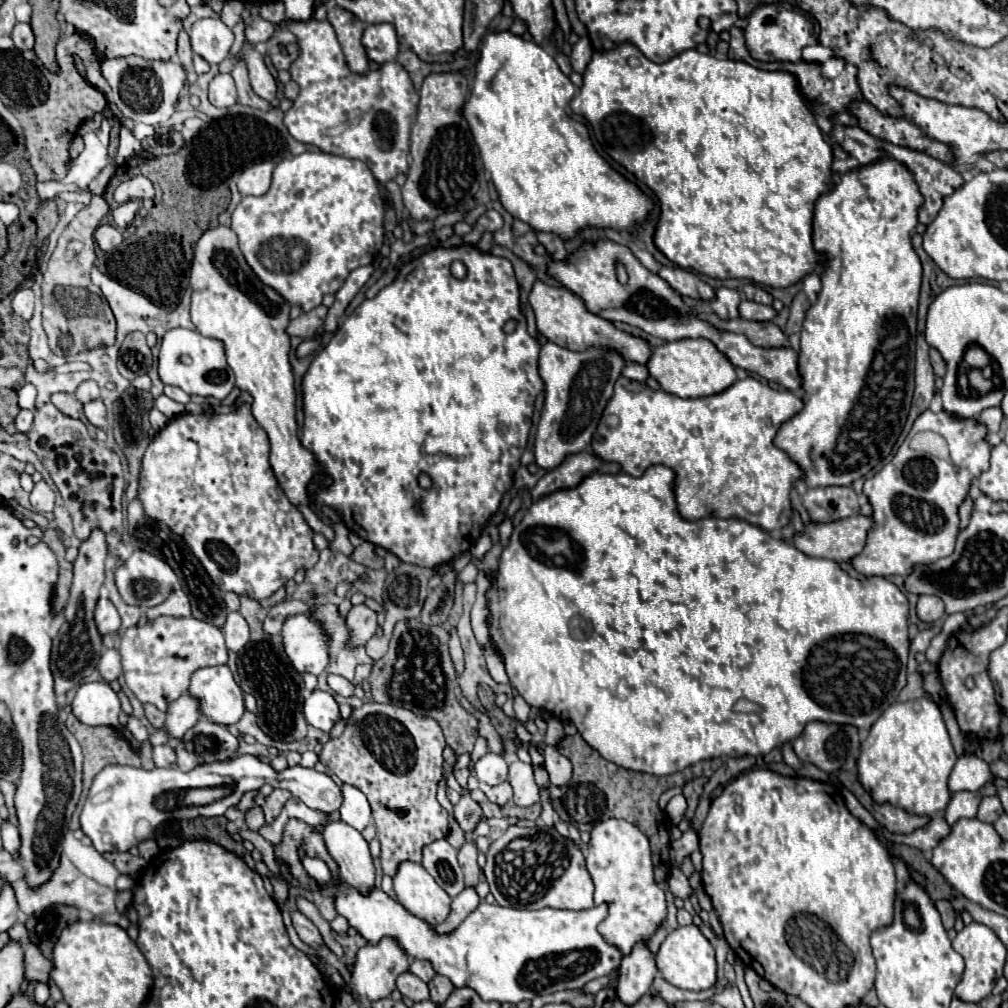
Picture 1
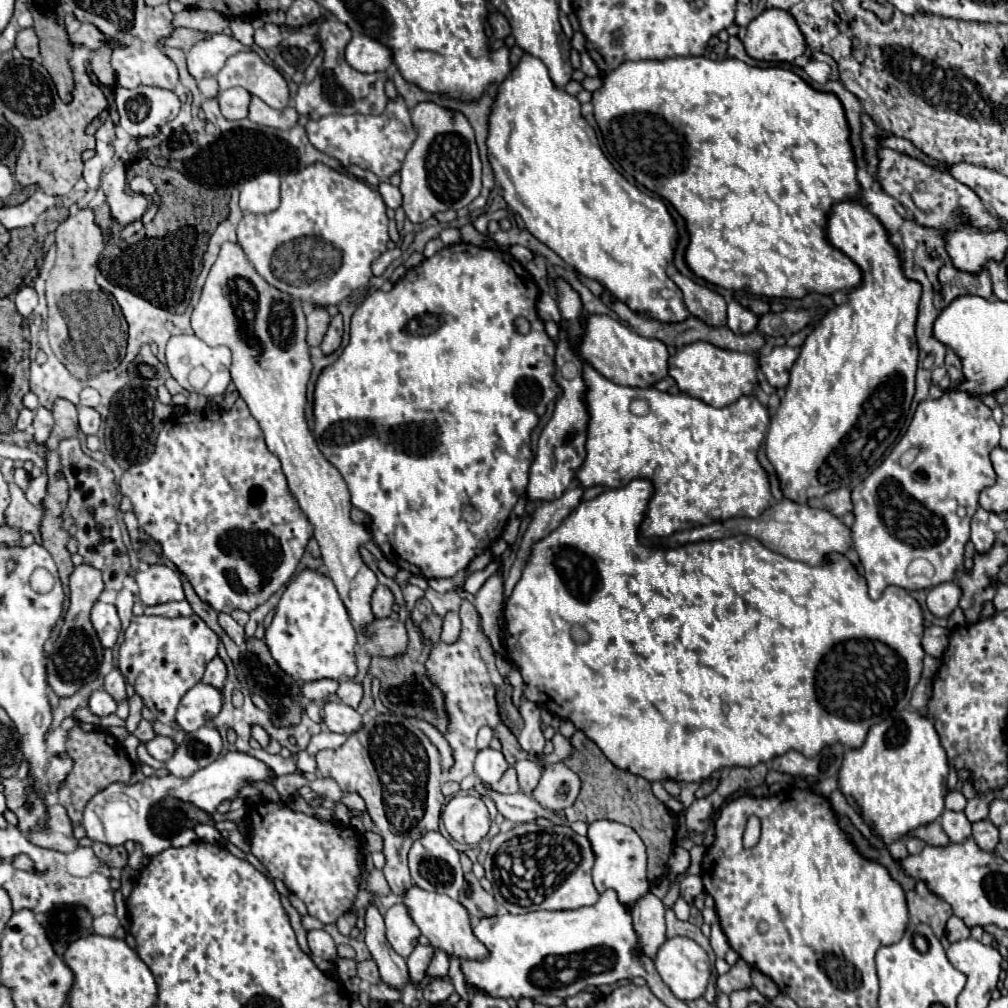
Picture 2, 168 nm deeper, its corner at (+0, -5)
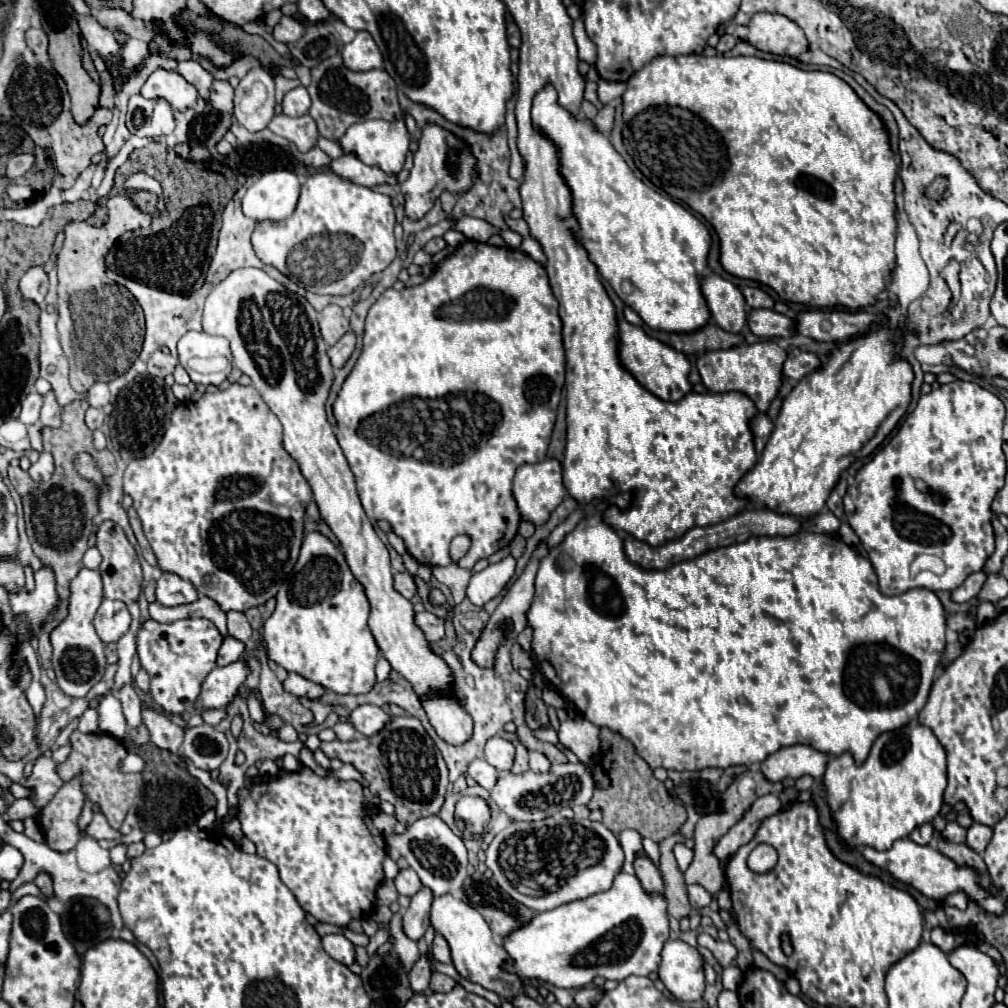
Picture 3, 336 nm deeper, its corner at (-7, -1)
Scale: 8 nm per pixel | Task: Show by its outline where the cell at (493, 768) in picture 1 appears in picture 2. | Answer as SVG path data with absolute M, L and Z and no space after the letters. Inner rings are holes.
M485 748L477 754L475 758L475 774L489 786L493 786L501 776L503 772L507 770L507 760L503 756L503 752L499 750L493 750L493 748Z

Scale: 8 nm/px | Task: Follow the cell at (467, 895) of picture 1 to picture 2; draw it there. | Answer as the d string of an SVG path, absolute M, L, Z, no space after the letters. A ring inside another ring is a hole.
M417 944L415 950L411 952L411 956L407 958L407 970L409 970L409 982L411 984L419 984L425 978L427 966L431 962L433 956L433 946L421 946Z

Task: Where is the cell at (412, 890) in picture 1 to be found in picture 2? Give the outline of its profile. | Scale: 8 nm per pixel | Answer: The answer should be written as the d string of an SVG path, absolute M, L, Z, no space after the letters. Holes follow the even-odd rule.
M413 884L405 892L403 902L409 908L413 922L417 924L417 928L421 930L421 934L427 936L427 940L431 942L431 946L447 952L449 956L457 956L459 960L485 960L489 956L489 950L473 934L467 910L457 900L453 900L449 896L425 892L425 890L421 890L419 886Z

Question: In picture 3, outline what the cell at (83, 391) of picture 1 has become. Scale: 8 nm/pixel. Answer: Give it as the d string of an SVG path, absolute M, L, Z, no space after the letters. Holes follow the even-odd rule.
M96 382L94 386L90 386L88 394L86 394L86 400L90 406L96 406L96 408L102 408L110 402L110 390L108 390L108 384L104 382Z

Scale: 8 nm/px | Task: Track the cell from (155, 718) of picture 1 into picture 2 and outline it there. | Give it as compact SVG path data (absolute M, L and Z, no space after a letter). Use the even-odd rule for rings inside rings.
M141 720L141 722L139 722L139 726L135 728L133 736L135 736L137 740L141 740L141 742L149 742L149 738L153 738L153 736L155 736L151 722L147 722L147 720Z

